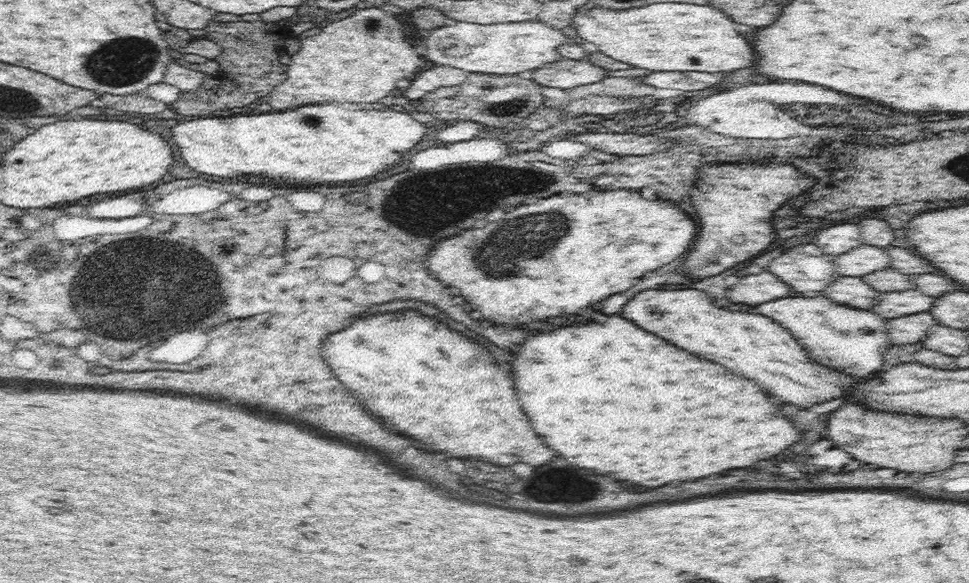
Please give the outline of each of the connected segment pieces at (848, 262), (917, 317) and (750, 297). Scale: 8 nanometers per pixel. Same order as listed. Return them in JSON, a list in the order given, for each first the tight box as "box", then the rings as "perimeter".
[{"box":[833,243,890,276],"perimeter":[[[862,243],[850,252],[833,257],[838,273],[848,276],[866,276],[870,272],[890,267],[888,247]]]},{"box":[884,311,937,346],"perimeter":[[[928,311],[886,319],[884,327],[890,333],[890,344],[904,346],[904,344],[916,344],[926,340],[930,328],[937,323],[936,317]]]},{"box":[728,272,791,304],"perimeter":[[[771,272],[747,275],[728,292],[728,298],[744,304],[764,304],[776,298],[790,297],[791,287]]]}]

